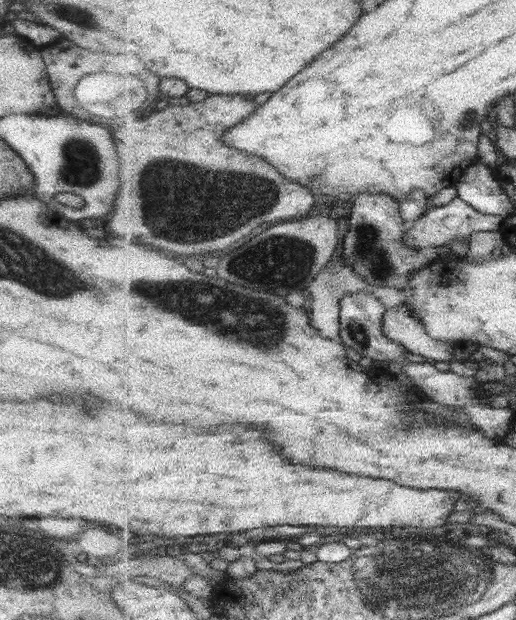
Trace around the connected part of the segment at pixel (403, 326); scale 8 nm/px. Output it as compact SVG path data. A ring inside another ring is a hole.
M404 304L387 310L383 330L396 343L401 343L407 351L435 361L453 361L456 345L434 339L425 323L415 316L415 309Z

